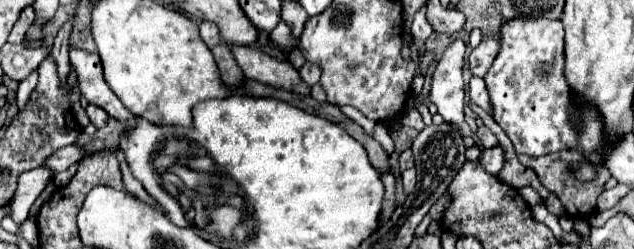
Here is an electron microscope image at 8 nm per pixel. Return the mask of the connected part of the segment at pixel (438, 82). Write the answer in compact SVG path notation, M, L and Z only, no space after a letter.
M455 40L451 46L443 50L443 54L437 60L435 72L431 74L431 92L429 102L437 106L443 120L459 130L463 136L473 136L469 124L463 118L463 54L465 54L465 42Z

